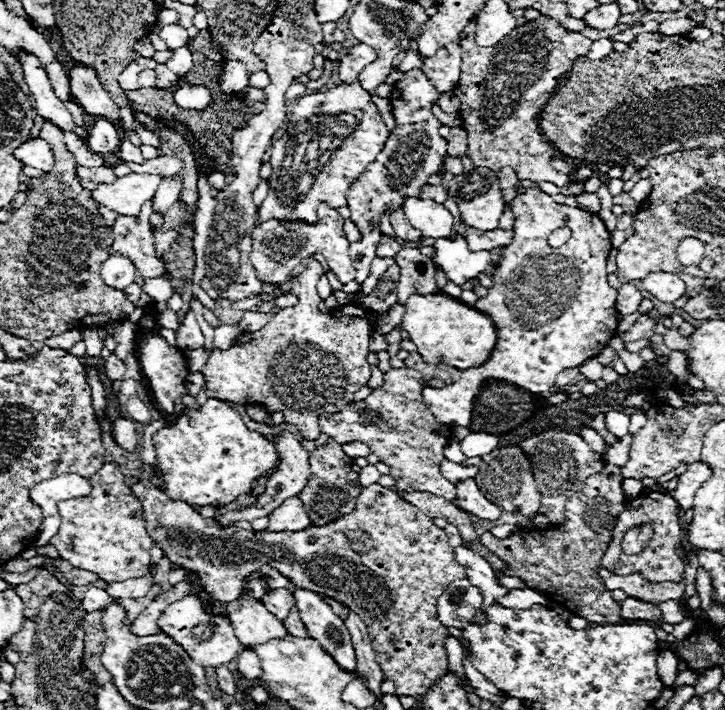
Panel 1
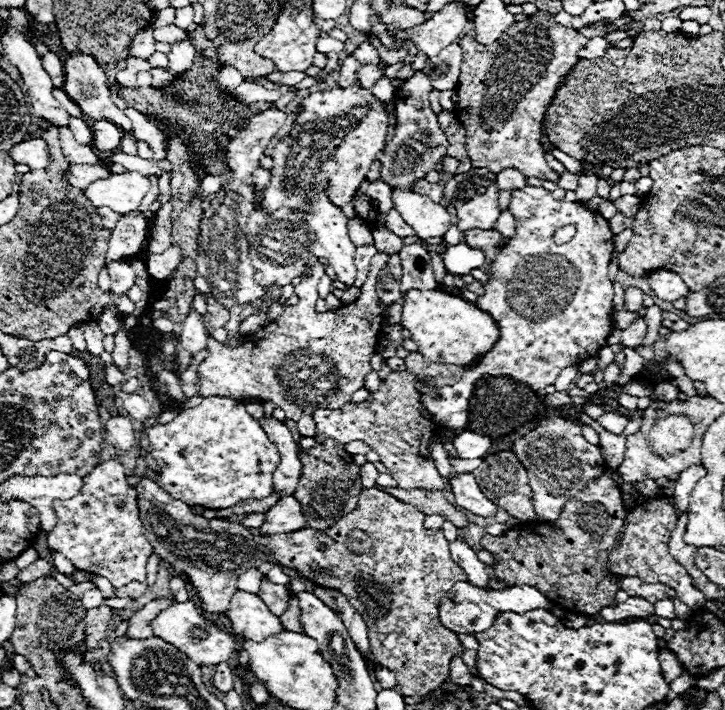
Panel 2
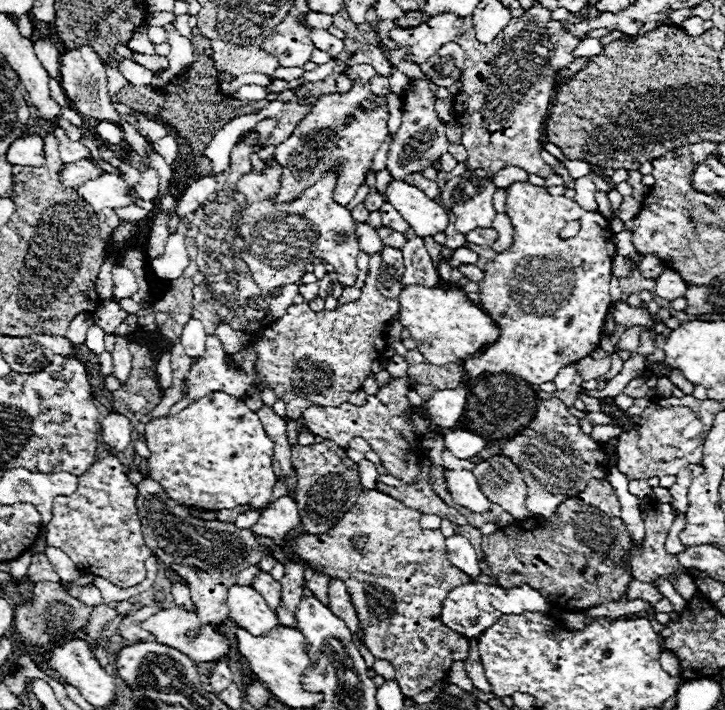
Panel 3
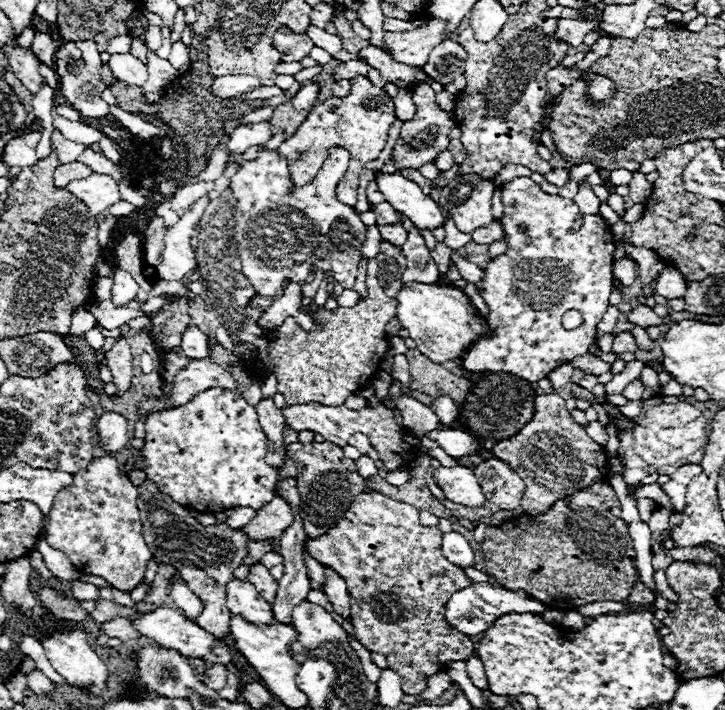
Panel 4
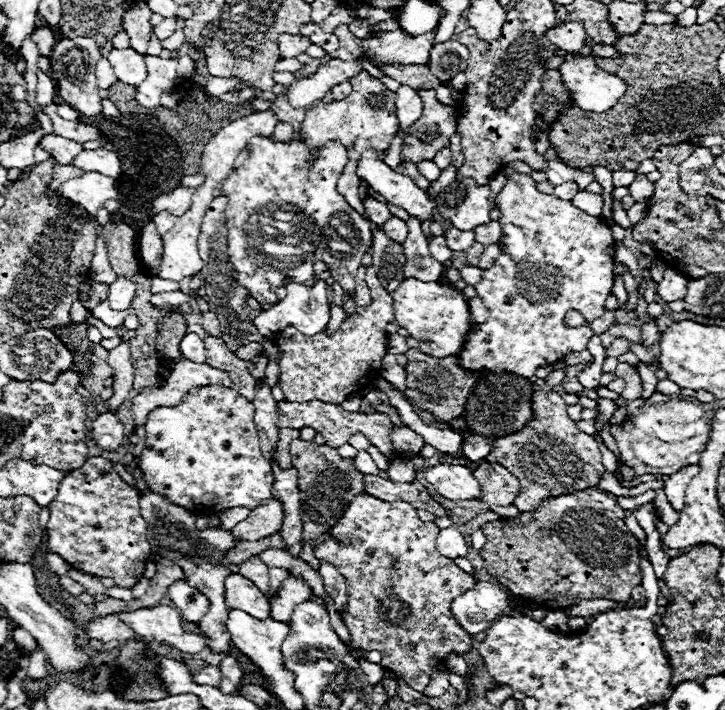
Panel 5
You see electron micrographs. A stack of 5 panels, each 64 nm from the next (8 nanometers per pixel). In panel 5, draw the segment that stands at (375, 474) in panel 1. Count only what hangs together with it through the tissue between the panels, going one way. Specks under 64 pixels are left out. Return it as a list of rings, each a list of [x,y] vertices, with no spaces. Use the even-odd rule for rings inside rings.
[[[360,450],[356,456],[354,456],[354,466],[356,470],[360,470],[362,474],[378,474],[378,466],[374,464],[374,460],[370,458],[370,454],[366,450]]]

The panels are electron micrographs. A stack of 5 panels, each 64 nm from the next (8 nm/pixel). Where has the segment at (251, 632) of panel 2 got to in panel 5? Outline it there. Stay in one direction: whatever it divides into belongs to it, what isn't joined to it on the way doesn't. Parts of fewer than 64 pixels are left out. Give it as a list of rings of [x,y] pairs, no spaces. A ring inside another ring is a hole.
[[[230,574],[224,580],[224,598],[228,608],[246,610],[254,618],[266,620],[270,616],[268,598],[242,574]]]

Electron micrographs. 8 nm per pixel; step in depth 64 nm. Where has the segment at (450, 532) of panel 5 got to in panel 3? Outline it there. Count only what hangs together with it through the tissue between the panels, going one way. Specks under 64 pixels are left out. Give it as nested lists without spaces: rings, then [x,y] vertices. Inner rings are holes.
[[[454,534],[454,536],[446,538],[446,556],[450,558],[450,562],[454,566],[464,570],[470,578],[476,578],[482,572],[478,566],[478,556],[476,556],[470,540],[466,540],[464,536]]]

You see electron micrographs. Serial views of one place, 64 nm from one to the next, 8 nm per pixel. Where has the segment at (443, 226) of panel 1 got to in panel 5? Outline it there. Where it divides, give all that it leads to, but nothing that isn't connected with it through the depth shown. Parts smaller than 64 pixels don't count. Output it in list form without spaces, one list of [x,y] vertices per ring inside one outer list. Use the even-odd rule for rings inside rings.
[[[366,150],[362,154],[358,162],[358,178],[362,178],[376,194],[384,196],[390,204],[404,208],[418,220],[434,218],[434,200],[426,196],[426,192],[420,190],[408,176],[392,170],[384,162],[382,152]]]

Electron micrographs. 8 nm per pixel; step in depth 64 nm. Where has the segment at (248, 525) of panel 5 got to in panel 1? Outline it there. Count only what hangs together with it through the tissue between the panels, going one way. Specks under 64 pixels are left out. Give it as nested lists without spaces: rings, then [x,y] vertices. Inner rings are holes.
[[[288,498],[274,512],[268,514],[266,532],[298,532],[310,526],[310,518],[298,498]]]

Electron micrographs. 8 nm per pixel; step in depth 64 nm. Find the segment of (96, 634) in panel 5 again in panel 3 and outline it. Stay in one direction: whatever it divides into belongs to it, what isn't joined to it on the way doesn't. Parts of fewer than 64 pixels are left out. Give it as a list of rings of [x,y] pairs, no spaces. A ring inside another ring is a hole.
[[[150,604],[150,606],[140,608],[138,612],[134,612],[134,614],[126,616],[126,618],[122,618],[120,624],[118,624],[118,628],[116,628],[116,634],[120,634],[122,638],[126,638],[126,640],[130,640],[130,642],[154,640],[154,636],[152,636],[150,632],[146,632],[146,630],[140,628],[140,622],[146,620],[150,614],[156,614],[158,610],[160,610],[158,604]]]

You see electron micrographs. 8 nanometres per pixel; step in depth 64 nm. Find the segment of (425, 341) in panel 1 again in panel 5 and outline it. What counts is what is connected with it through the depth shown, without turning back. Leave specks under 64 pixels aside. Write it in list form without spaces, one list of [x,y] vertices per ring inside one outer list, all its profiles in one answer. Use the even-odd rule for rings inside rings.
[[[404,278],[392,294],[394,312],[398,326],[406,328],[412,338],[418,340],[418,348],[434,358],[454,356],[462,350],[462,344],[472,328],[470,308],[464,294],[450,286],[440,286],[438,282],[420,282],[416,278]]]

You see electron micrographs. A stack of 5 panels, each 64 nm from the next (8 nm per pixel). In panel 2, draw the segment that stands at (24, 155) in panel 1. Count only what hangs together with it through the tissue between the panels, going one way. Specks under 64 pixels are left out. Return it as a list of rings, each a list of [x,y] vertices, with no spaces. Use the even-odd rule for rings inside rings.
[[[30,138],[10,148],[10,158],[16,164],[26,164],[32,170],[44,170],[48,166],[46,142],[42,138]]]

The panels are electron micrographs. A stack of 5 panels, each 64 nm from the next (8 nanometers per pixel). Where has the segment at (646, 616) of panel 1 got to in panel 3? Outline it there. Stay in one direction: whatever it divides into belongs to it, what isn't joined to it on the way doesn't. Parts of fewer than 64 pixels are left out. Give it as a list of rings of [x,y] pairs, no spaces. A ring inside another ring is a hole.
[[[626,600],[626,602],[606,602],[600,606],[592,606],[590,610],[584,610],[584,614],[588,618],[620,618],[620,616],[632,616],[632,614],[640,614],[646,612],[648,608],[652,608],[648,602],[644,600]]]

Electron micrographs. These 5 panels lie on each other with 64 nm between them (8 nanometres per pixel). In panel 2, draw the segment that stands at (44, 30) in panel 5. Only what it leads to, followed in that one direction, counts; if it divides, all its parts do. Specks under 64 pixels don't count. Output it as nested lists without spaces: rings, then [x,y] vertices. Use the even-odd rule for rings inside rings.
[[[46,52],[44,56],[40,56],[40,62],[44,66],[44,70],[50,74],[52,82],[56,88],[64,88],[64,64],[58,58],[58,54],[54,52]]]

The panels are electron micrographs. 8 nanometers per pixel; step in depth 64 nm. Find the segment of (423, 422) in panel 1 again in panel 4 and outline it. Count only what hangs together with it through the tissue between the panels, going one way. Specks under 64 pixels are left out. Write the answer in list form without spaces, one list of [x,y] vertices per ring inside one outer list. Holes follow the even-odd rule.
[[[308,402],[308,404],[296,404],[296,406],[284,406],[282,414],[286,418],[286,426],[290,426],[296,432],[302,430],[312,430],[314,434],[324,436],[324,440],[336,444],[336,446],[346,446],[348,438],[356,432],[362,432],[368,436],[368,440],[372,442],[374,450],[380,454],[380,460],[384,462],[386,470],[392,472],[400,466],[410,466],[410,462],[414,460],[414,450],[406,448],[402,438],[404,428],[400,428],[394,420],[392,410],[388,410],[386,406],[380,408],[362,408],[362,410],[348,410],[344,404],[342,406],[322,406],[318,402]]]

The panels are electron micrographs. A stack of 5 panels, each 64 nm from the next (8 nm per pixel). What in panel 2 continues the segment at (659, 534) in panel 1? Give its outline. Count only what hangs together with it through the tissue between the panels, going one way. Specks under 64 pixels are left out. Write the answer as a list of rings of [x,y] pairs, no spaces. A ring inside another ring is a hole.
[[[660,496],[638,500],[634,512],[624,520],[626,520],[624,540],[620,546],[614,548],[614,552],[608,558],[612,566],[616,566],[610,570],[620,576],[638,576],[646,584],[656,584],[656,582],[668,584],[670,588],[676,590],[678,598],[684,604],[688,604],[692,610],[704,608],[704,602],[706,602],[704,594],[692,586],[692,578],[686,572],[686,568],[668,554],[668,538],[678,520],[674,502],[670,498],[660,498]]]

